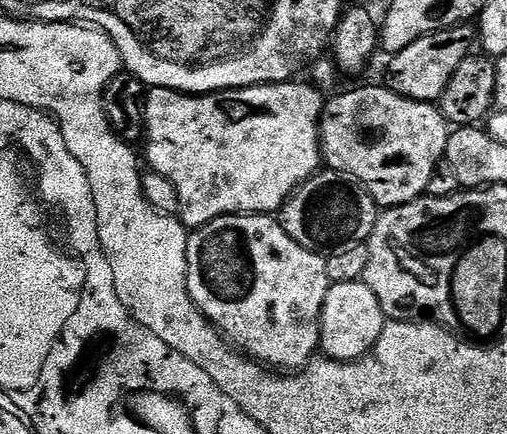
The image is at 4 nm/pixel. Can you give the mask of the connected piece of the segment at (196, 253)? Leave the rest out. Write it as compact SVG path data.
M271 214L222 216L206 224L204 228L194 229L187 237L187 292L198 306L199 312L206 318L208 324L215 327L216 332L220 333L232 348L268 369L302 370L311 363L313 357L320 351L319 325L325 306L326 292L330 290L331 285L329 273L325 270L324 257L313 250L305 250L305 246L293 242L293 238L289 238L289 234L285 234L282 223Z

